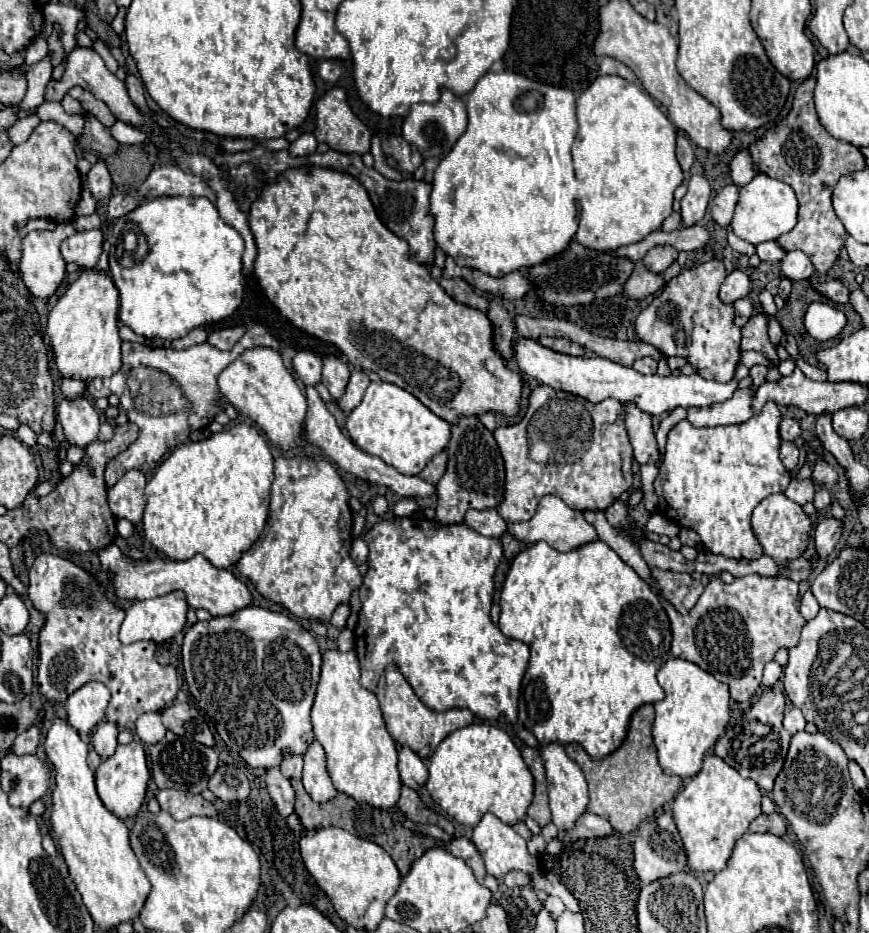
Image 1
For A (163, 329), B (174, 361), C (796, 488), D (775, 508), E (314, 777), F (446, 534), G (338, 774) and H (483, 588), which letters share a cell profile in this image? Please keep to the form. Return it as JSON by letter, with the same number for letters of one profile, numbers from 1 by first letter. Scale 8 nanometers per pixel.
{"A":1,"B":2,"C":3,"D":4,"E":5,"F":6,"G":7,"H":6}

